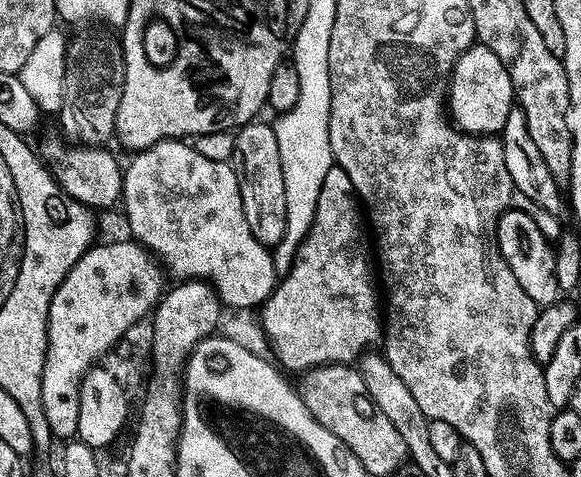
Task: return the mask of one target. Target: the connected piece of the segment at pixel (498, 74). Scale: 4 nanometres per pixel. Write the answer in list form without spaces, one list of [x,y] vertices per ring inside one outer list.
[[[476,42],[459,55],[449,80],[449,115],[454,126],[469,135],[495,135],[502,132],[505,117],[516,106],[515,89],[505,65],[485,44]]]

